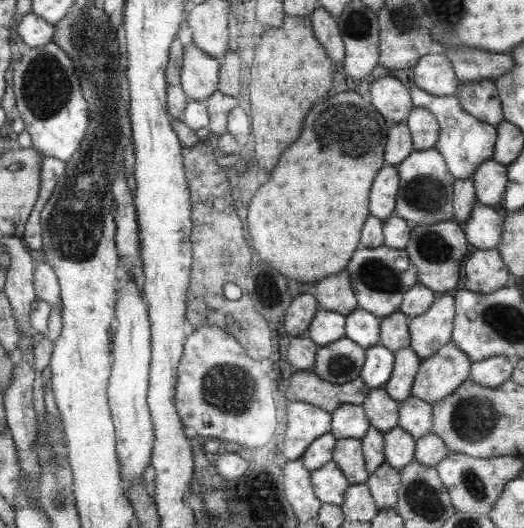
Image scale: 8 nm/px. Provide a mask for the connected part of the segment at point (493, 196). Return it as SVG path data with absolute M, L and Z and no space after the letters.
M493 159L485 161L472 180L475 182L476 197L483 205L497 205L503 199L505 189L508 189L507 169Z

